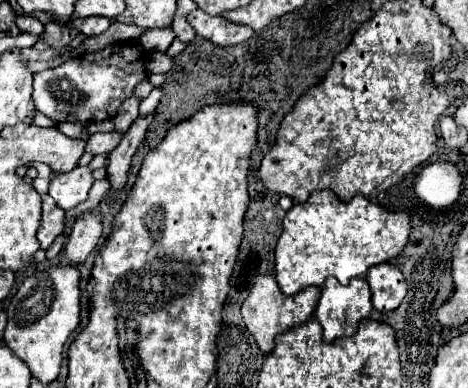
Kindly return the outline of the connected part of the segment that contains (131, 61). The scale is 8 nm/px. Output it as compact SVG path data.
M111 44L99 52L83 54L65 62L59 68L37 72L33 78L33 100L35 108L51 118L55 124L61 122L91 122L115 118L117 108L125 98L133 94L133 88L147 78L143 64L145 52L133 44Z

